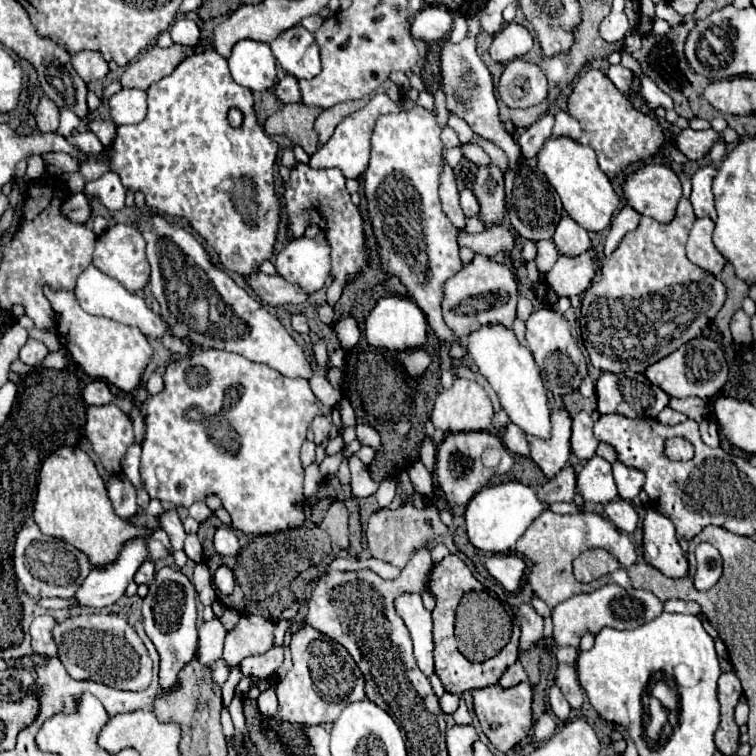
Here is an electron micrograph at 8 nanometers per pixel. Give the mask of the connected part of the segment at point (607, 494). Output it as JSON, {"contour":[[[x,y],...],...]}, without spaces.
{"contour":[[[600,456],[590,458],[578,472],[576,480],[578,480],[578,492],[584,496],[586,502],[608,504],[618,496],[612,478],[612,466]]]}

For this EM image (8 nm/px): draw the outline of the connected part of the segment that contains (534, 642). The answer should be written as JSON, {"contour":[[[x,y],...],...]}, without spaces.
{"contour":[[[522,604],[520,606],[520,630],[522,630],[520,652],[528,652],[538,646],[542,638],[542,626],[544,626],[542,616],[538,616],[532,606]]]}

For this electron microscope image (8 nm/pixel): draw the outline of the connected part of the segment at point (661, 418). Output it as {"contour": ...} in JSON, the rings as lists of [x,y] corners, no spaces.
{"contour":[[[664,408],[660,414],[658,414],[658,418],[656,418],[660,424],[668,424],[668,426],[674,426],[674,424],[680,424],[680,422],[684,422],[684,420],[688,420],[688,416],[686,414],[682,414],[682,412],[676,412],[676,410],[672,410],[672,408]]]}

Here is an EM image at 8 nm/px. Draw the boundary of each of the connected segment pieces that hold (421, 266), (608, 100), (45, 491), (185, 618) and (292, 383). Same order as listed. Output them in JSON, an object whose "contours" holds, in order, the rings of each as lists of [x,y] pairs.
{"contours":[[[[414,106],[408,112],[402,110],[398,114],[380,116],[374,128],[374,134],[372,134],[370,164],[364,172],[364,196],[368,200],[368,216],[372,220],[372,230],[376,236],[382,270],[388,276],[400,278],[400,282],[408,290],[408,296],[422,308],[428,326],[436,332],[440,342],[448,348],[450,358],[462,360],[468,354],[468,350],[456,338],[456,334],[446,326],[442,318],[444,284],[448,278],[452,278],[456,272],[462,270],[462,262],[458,258],[458,242],[456,242],[458,228],[448,220],[446,212],[442,210],[440,196],[438,196],[440,174],[446,164],[442,152],[444,152],[444,144],[440,140],[440,126],[430,110]]],[[[592,68],[578,76],[578,82],[574,84],[574,90],[568,98],[568,112],[582,126],[582,136],[578,142],[590,146],[596,152],[600,170],[610,178],[620,174],[628,164],[646,160],[662,148],[664,134],[660,122],[650,114],[638,112],[600,70]]],[[[60,446],[42,462],[34,520],[42,534],[64,538],[88,554],[92,566],[104,566],[104,562],[112,562],[112,558],[116,558],[116,550],[120,550],[128,538],[148,534],[148,528],[136,528],[134,524],[128,524],[128,520],[122,520],[114,514],[106,486],[94,462],[84,450],[70,446]]],[[[160,568],[156,578],[148,586],[148,594],[142,602],[142,618],[148,638],[154,642],[160,654],[160,690],[170,690],[176,684],[176,676],[184,664],[188,664],[198,648],[196,634],[196,590],[194,584],[174,568]]],[[[210,348],[170,362],[164,372],[164,384],[164,392],[148,398],[146,436],[142,442],[140,472],[150,498],[190,508],[194,502],[204,502],[208,494],[216,494],[232,516],[232,528],[244,534],[274,534],[302,526],[304,468],[300,464],[300,446],[314,416],[320,412],[308,380],[286,378],[242,354]]]]}

